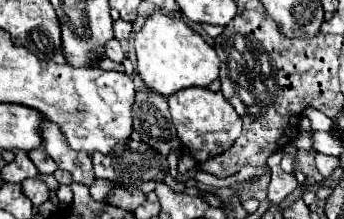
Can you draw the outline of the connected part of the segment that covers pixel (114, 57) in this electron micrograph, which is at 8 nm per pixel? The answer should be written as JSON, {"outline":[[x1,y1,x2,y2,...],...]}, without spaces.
{"outline":[[111,39,111,41,107,41,107,47,105,47,105,55,111,59,111,61,117,61,117,63,121,63,123,61,123,51,121,51,121,45,119,45,119,41,117,39]]}

